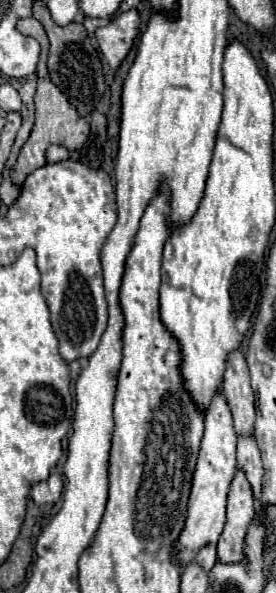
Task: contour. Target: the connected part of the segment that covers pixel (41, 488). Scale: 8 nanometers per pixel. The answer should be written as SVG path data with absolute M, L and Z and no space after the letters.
M53 472L45 482L39 482L31 488L29 496L39 504L53 504L61 498L61 492L63 492L63 478L59 472Z

